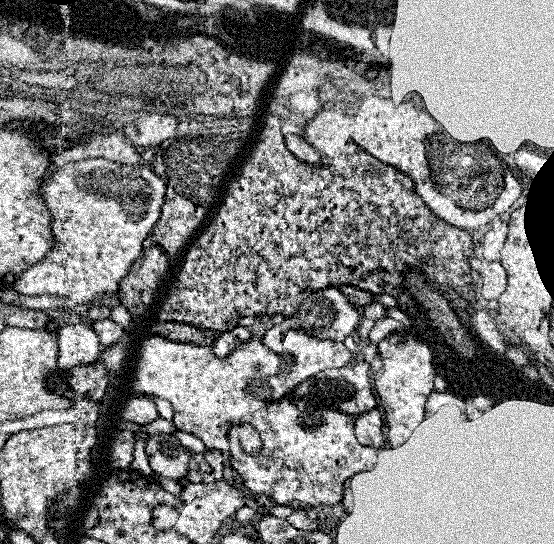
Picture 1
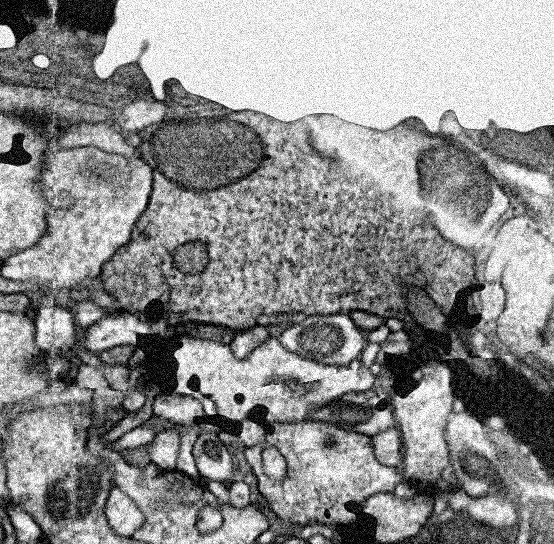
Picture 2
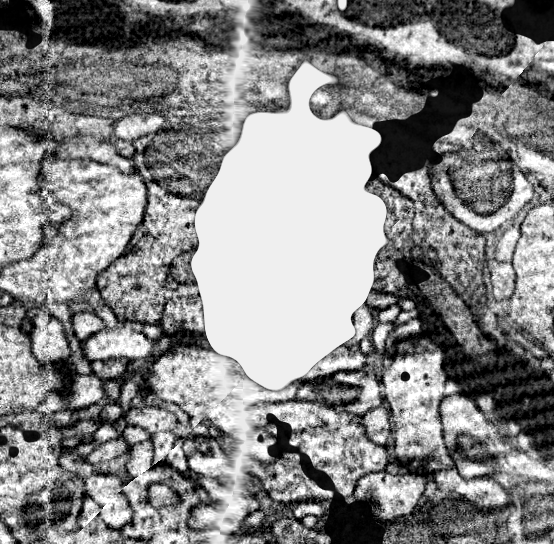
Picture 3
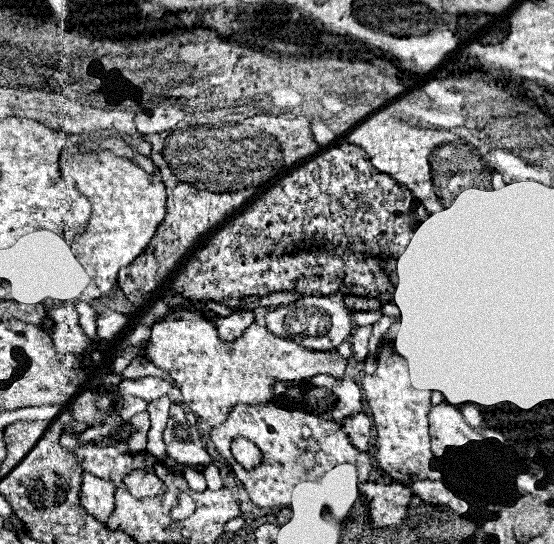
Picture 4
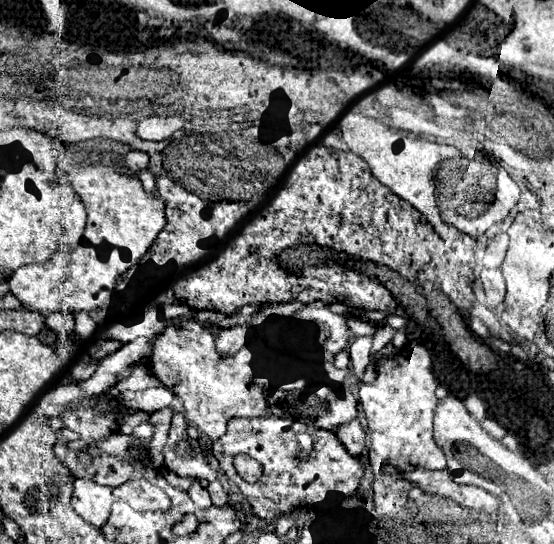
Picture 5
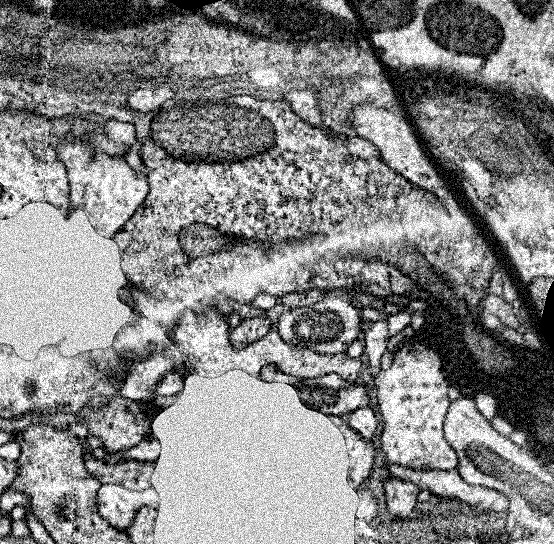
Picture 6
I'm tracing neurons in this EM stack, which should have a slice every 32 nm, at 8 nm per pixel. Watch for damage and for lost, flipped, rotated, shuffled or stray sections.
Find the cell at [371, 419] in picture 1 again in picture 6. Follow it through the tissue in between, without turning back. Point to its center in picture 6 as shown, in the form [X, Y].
[364, 422]

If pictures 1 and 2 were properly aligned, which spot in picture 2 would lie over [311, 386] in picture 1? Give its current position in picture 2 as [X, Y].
[335, 408]

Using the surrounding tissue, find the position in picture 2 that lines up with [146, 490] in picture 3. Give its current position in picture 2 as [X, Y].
[156, 495]

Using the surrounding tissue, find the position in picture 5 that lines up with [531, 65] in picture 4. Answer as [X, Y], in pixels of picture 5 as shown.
[536, 59]

